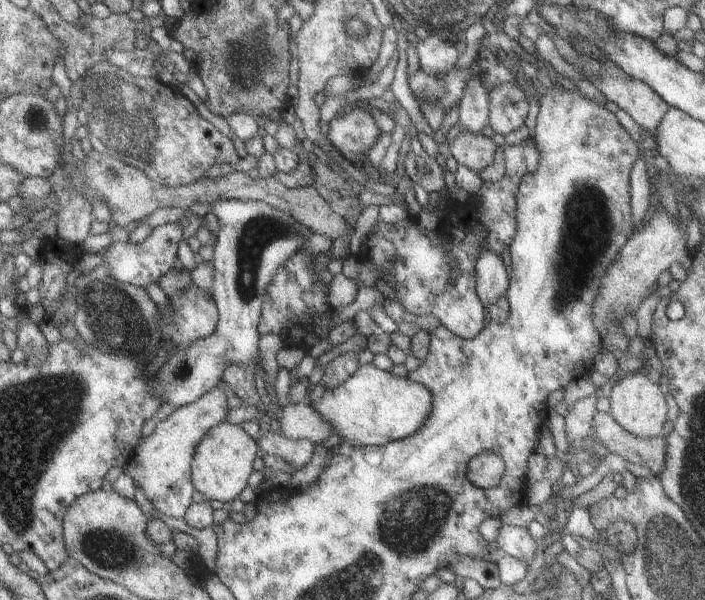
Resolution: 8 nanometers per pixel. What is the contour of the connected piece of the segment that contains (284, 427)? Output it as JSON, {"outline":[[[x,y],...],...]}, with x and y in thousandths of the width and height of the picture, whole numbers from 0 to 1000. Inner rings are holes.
{"outline":[[[434,667],[403,677],[394,722],[409,733],[437,732],[444,738],[457,738],[477,723],[474,713]]]}

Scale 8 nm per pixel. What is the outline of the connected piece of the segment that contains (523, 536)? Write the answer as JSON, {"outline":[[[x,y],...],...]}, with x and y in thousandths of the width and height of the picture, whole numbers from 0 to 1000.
{"outline":[[[713,873],[713,877],[709,877],[706,890],[704,890],[701,907],[718,925],[738,932],[750,945],[760,923],[765,903],[755,900],[748,878]]]}

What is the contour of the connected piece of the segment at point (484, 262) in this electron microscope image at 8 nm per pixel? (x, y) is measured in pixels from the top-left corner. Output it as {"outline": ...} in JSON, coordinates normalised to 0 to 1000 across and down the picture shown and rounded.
{"outline":[[[687,413],[678,423],[678,433],[672,440],[672,460],[675,463],[675,490],[684,502],[691,527],[694,510],[704,507],[709,495],[718,490],[718,483],[723,477],[723,460],[715,445],[711,427],[704,427],[692,413]]]}

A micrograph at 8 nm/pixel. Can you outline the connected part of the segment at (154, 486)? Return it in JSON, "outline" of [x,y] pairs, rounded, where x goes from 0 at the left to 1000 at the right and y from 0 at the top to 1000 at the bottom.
{"outline":[[[312,633],[281,667],[252,678],[241,693],[223,703],[216,723],[196,733],[187,770],[176,773],[173,782],[176,790],[190,800],[190,810],[213,833],[218,853],[227,853],[241,863],[258,863],[274,838],[272,823],[278,818],[271,790],[274,753],[287,733],[287,727],[301,710],[319,702],[318,697],[323,693],[325,685],[321,673],[326,658],[326,648],[319,647]]]}

